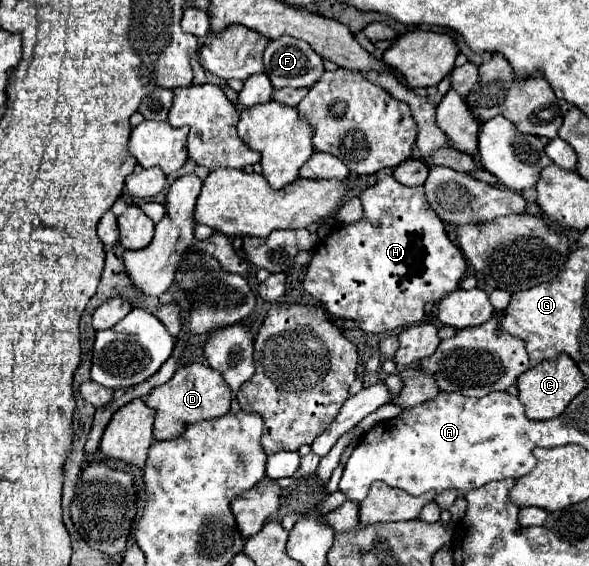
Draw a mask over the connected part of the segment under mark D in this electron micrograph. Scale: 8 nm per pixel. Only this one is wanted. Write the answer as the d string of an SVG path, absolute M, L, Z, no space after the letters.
M191 363L183 365L175 371L175 375L161 387L155 387L147 397L145 403L155 409L155 423L153 423L153 439L163 441L163 439L175 439L179 437L185 427L209 421L215 417L221 417L229 411L233 399L231 387L225 383L219 371L205 367L201 363Z

